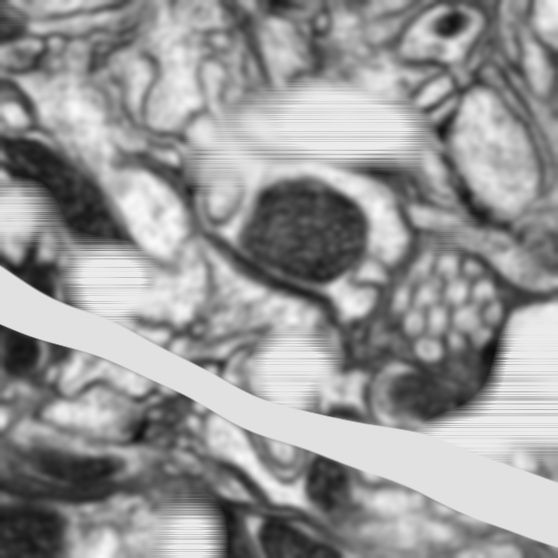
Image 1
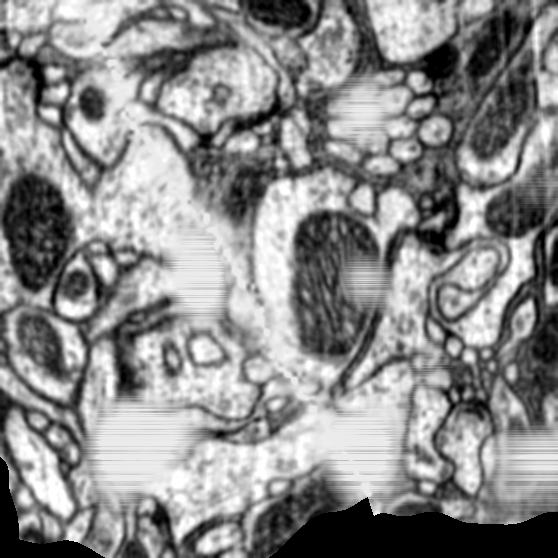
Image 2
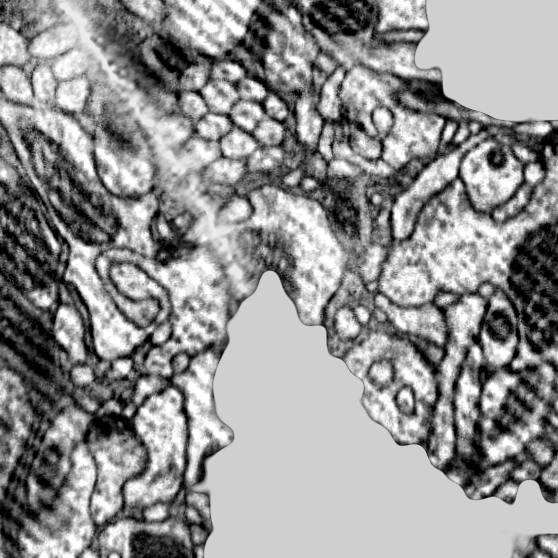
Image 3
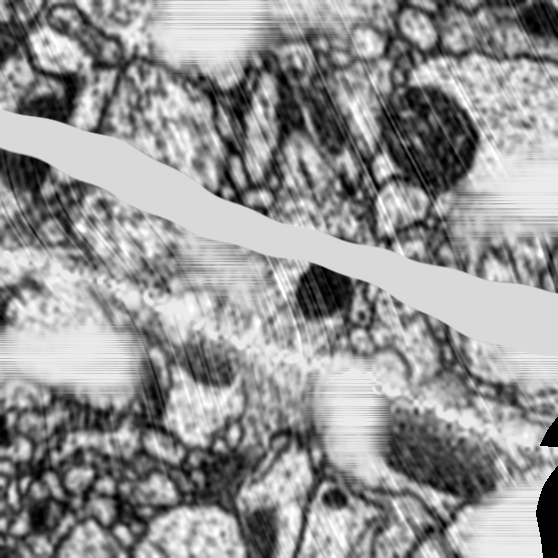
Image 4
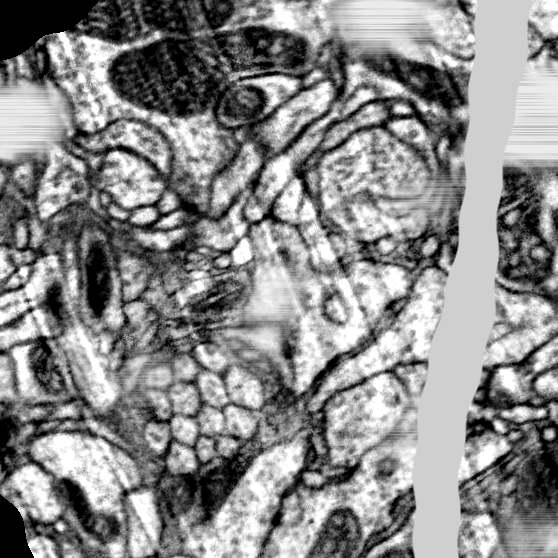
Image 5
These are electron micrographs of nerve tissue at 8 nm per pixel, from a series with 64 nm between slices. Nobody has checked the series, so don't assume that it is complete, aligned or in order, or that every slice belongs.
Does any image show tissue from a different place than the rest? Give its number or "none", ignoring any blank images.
4

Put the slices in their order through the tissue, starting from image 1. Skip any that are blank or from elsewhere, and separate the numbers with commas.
1, 2, 3, 5

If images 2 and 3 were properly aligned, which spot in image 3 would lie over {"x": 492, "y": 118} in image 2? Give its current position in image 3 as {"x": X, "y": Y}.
{"x": 126, "y": 128}

